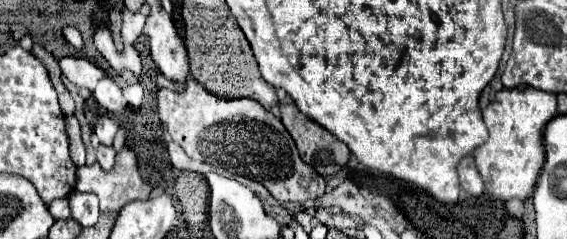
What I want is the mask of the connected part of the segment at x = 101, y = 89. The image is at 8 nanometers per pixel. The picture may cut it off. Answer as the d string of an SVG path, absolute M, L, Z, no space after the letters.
M104 77L98 83L98 87L94 91L94 99L100 103L100 107L104 107L110 113L120 113L126 109L126 99L124 99L120 87L110 77Z

